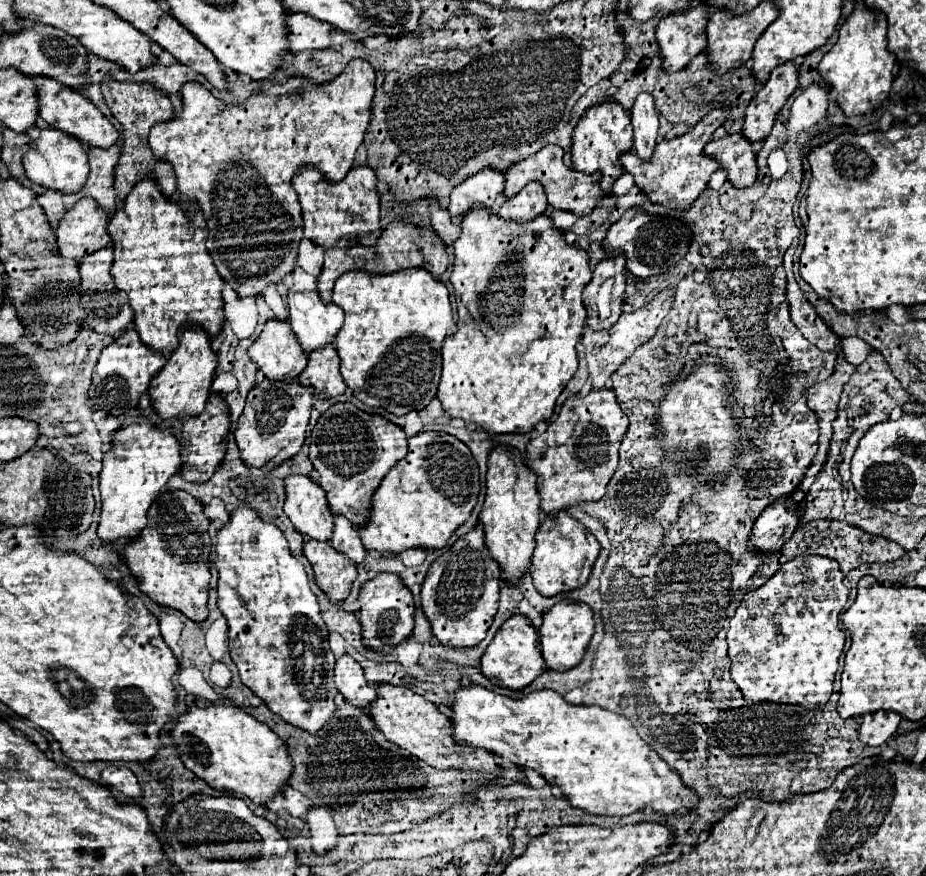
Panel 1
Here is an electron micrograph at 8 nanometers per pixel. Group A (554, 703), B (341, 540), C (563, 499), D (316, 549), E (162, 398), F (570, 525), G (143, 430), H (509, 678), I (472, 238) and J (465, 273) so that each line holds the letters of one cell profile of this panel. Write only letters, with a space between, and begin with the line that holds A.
A
B
C
D
E
F
G
H
I J

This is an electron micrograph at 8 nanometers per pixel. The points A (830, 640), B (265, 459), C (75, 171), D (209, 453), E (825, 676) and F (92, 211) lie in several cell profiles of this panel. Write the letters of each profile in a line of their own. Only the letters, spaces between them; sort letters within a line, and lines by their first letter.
A E
B
C
D
F

